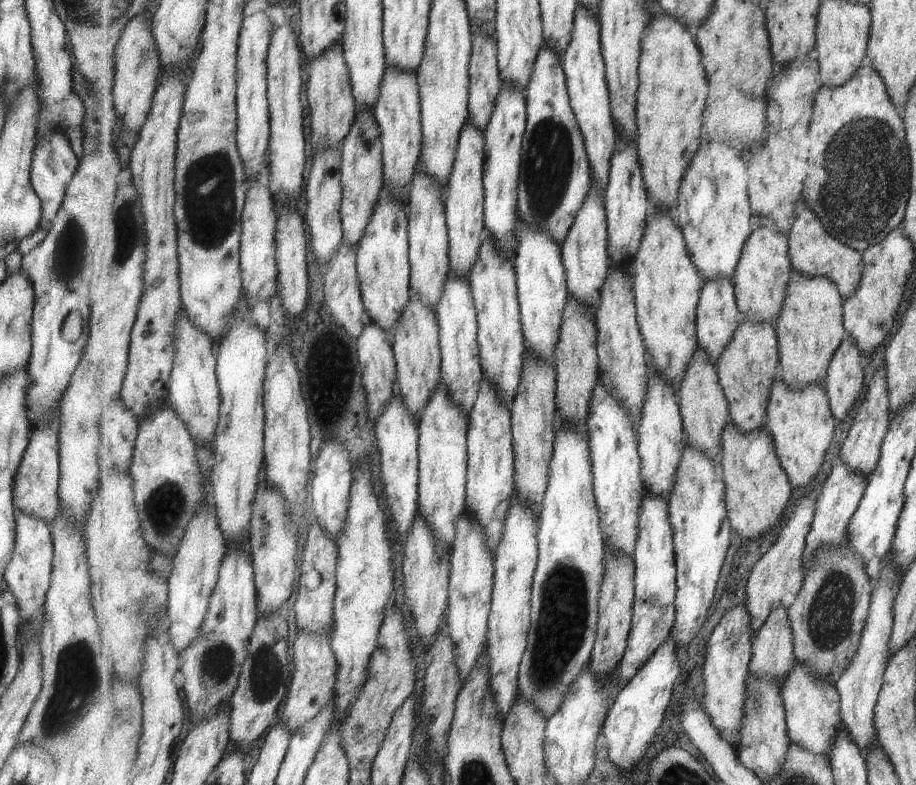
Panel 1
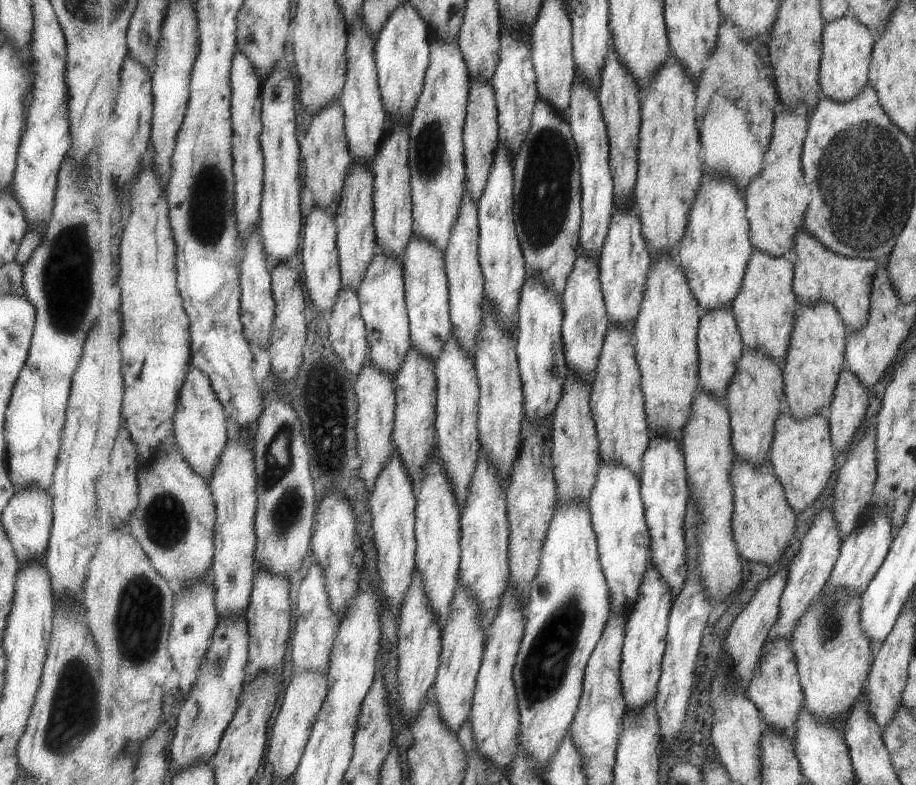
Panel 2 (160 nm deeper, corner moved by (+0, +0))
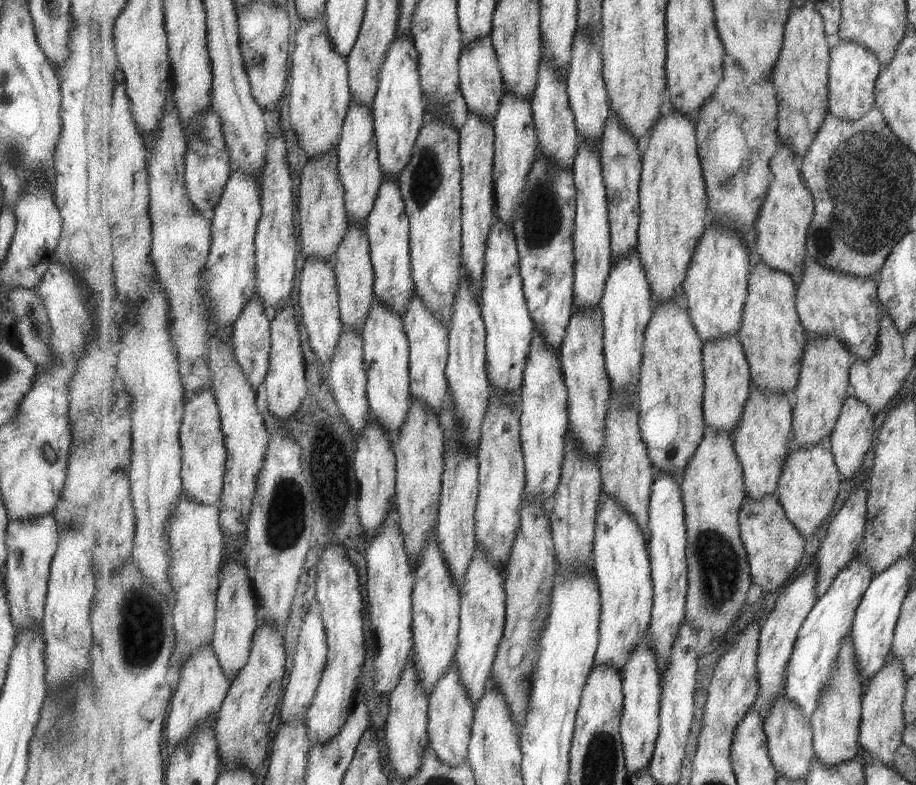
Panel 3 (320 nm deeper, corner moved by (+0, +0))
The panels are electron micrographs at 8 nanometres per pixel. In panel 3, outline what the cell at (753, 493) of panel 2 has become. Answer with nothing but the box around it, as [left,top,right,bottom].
[742,494,805,592]

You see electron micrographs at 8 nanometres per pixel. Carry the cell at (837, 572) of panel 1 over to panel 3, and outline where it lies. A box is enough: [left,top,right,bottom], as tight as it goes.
[812,636,862,767]

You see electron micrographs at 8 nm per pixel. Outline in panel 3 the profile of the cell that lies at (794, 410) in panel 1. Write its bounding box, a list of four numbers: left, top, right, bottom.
[777,444,842,538]

